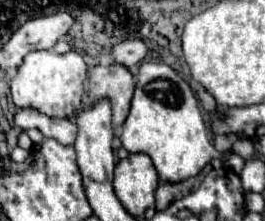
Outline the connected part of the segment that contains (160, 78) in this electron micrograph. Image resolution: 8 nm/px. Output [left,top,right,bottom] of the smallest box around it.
[121,62,245,182]

